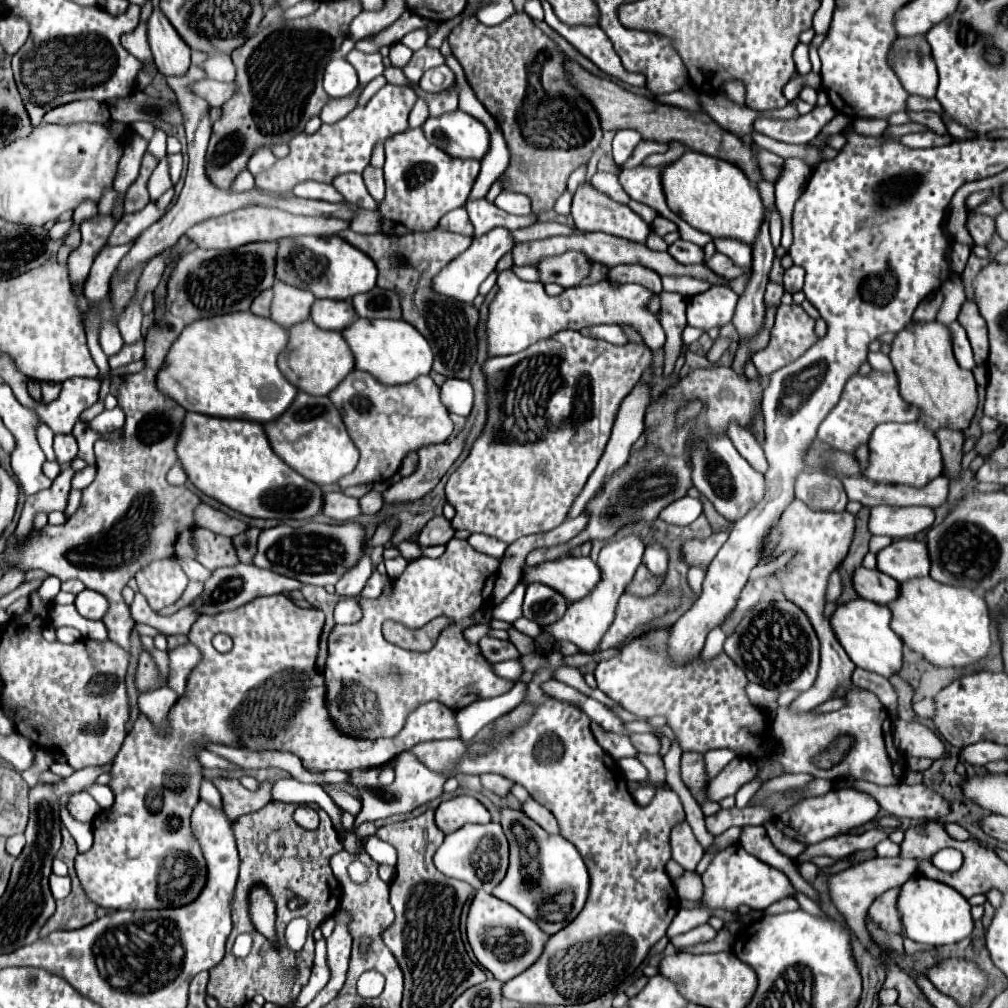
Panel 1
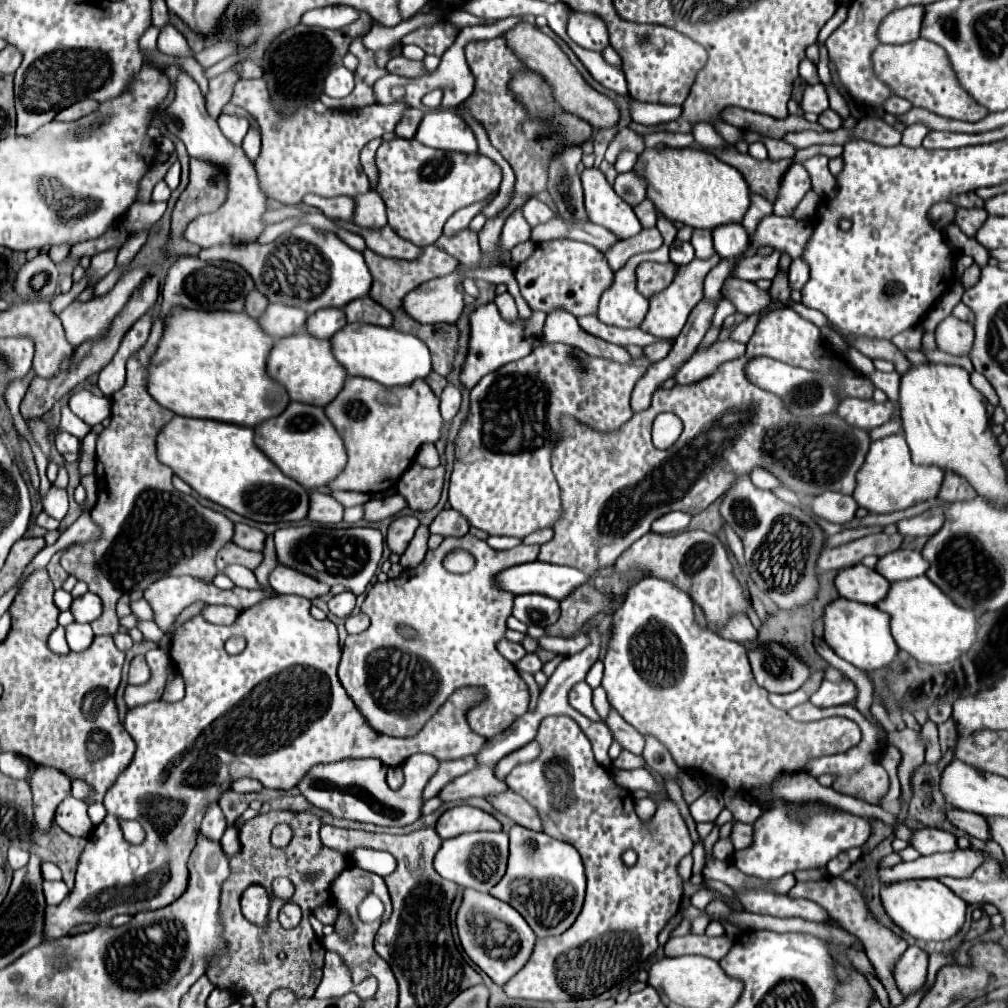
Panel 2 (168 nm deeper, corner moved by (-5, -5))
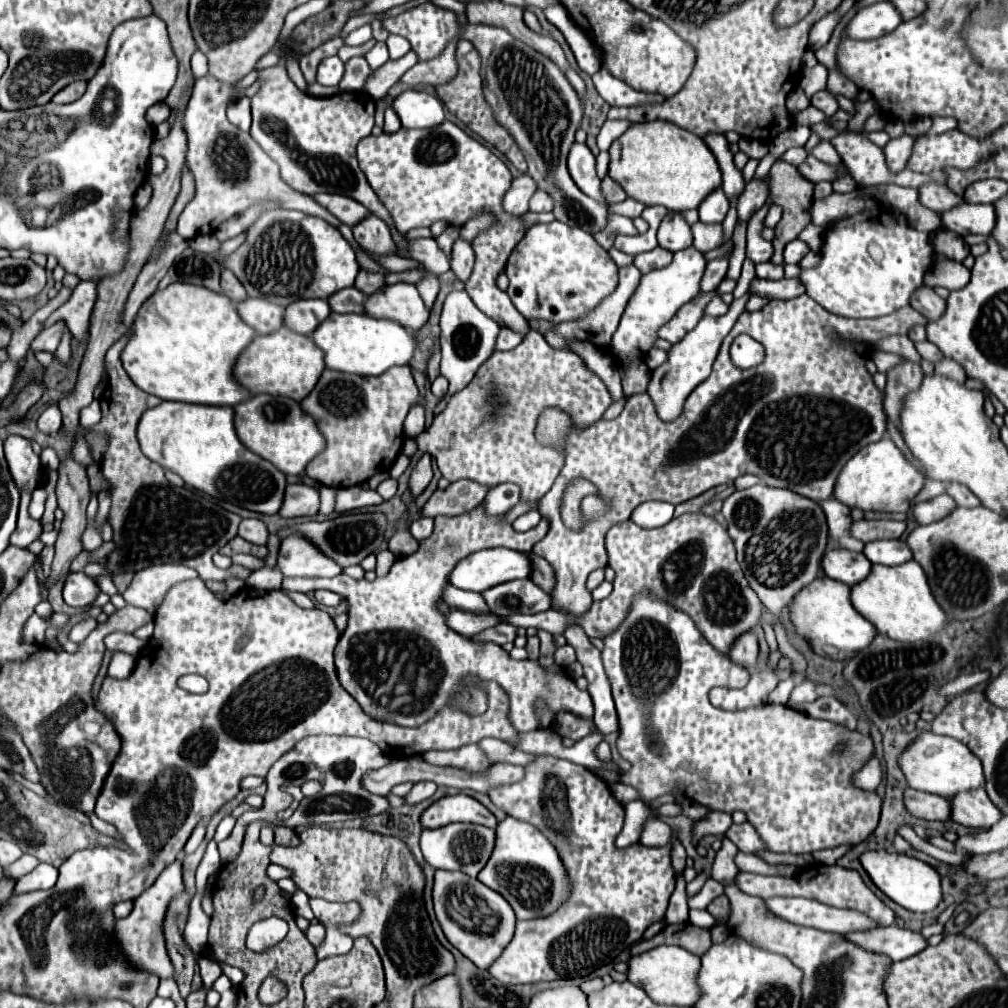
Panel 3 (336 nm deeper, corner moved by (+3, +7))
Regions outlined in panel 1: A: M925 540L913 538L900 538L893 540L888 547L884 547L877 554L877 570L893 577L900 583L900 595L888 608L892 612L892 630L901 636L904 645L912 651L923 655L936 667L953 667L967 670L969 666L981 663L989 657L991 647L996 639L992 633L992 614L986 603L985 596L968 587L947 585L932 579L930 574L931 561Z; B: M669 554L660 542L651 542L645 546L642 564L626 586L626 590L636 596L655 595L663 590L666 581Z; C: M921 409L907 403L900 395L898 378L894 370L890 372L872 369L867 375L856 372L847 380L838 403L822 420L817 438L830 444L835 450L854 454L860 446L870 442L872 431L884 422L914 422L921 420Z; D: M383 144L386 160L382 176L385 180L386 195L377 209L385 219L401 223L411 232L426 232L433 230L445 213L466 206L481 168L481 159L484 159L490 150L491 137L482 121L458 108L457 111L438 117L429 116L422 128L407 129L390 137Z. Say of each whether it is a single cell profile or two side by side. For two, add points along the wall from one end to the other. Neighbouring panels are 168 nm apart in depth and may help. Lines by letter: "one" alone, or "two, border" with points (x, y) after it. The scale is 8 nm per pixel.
A: two, border (929, 576), (912, 578), (900, 584)
B: two, border (642, 564), (655, 575), (665, 574)
C: one
D: two, border (422, 128), (423, 135), (431, 143), (451, 156), (473, 158), (480, 161)

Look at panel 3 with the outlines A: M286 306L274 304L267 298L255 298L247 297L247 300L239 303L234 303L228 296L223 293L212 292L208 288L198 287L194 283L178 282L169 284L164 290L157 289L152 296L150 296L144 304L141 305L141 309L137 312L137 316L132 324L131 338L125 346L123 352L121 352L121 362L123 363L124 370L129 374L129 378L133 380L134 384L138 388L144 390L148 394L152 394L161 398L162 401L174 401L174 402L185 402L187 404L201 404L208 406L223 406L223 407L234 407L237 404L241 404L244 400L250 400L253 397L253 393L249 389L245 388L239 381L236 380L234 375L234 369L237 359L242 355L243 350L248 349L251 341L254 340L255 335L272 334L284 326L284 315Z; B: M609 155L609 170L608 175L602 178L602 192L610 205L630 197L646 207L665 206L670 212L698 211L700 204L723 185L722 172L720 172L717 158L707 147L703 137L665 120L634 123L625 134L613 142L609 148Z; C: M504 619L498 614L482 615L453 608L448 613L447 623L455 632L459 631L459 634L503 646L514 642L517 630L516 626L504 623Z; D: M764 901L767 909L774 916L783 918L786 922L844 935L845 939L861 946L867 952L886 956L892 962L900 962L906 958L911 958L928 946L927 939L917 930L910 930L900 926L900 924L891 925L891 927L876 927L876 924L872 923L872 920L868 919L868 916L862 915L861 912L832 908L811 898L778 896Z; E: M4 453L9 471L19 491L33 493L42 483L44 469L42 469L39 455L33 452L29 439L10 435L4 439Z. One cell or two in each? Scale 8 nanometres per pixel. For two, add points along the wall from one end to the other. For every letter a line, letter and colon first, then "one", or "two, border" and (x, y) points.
A: two, border (236, 303), (236, 312), (245, 323), (254, 329), (256, 334)
B: two, border (607, 175), (610, 175), (628, 196)
C: two, border (503, 623), (497, 623), (471, 636)
D: two, border (875, 927), (858, 929), (843, 934)
E: one

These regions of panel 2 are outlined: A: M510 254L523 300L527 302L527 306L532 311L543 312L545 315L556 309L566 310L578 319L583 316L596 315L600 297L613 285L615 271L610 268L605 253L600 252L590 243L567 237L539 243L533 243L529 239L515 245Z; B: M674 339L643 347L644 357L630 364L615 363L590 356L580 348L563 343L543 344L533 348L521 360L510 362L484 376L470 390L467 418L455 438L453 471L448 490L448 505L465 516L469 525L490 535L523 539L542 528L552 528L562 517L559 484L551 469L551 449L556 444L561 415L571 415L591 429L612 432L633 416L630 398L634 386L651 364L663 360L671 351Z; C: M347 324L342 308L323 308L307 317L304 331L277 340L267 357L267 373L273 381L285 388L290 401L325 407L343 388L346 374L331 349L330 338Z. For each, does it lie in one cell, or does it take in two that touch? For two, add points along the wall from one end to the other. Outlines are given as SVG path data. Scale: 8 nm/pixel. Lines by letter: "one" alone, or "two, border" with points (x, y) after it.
A: two, border (535, 243), (534, 250), (514, 267)
B: one
C: two, border (304, 331), (314, 337), (329, 340)

